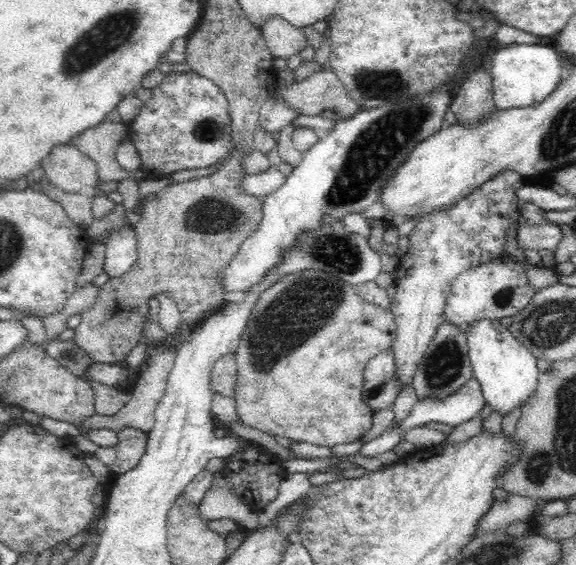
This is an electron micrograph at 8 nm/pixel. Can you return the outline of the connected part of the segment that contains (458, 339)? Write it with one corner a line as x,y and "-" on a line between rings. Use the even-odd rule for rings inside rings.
444,314
436,333
432,335
424,353
421,354
420,361
416,363
412,377
416,397
418,401
441,402
453,396
472,375
473,367
469,358
465,330
462,325

